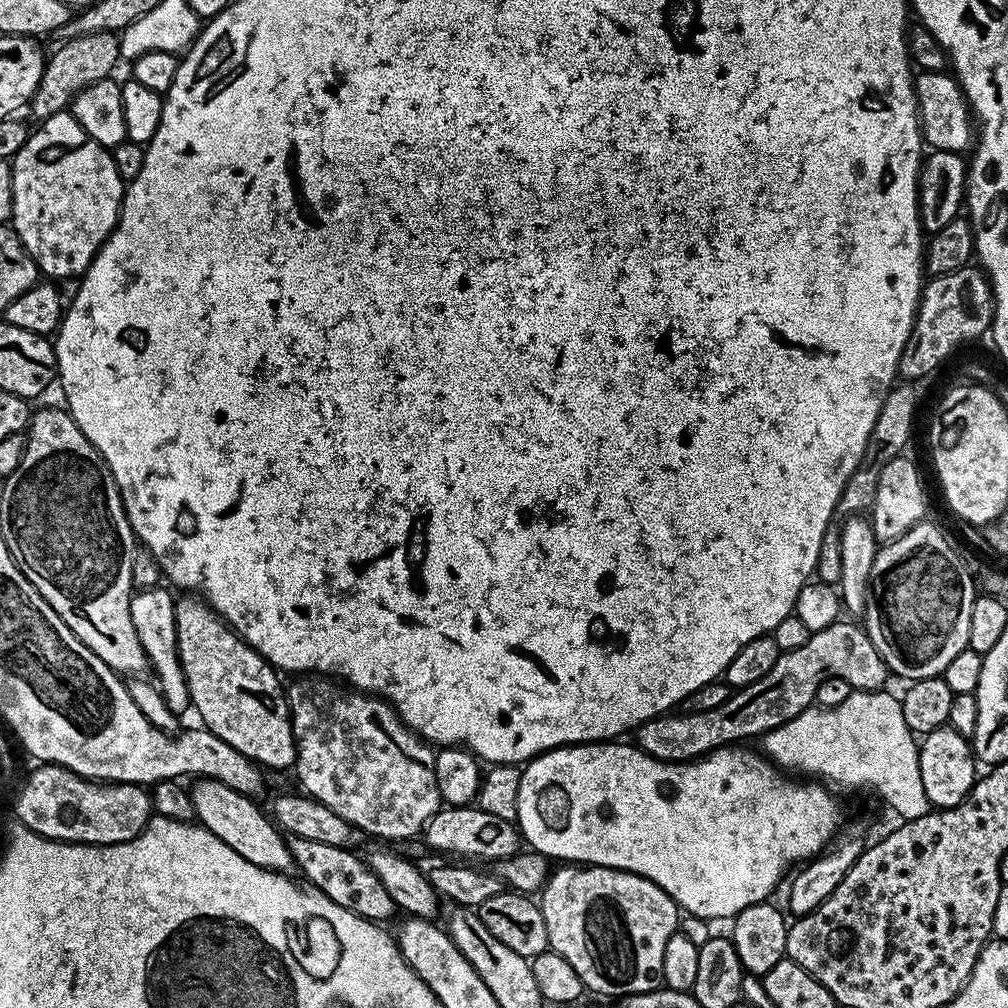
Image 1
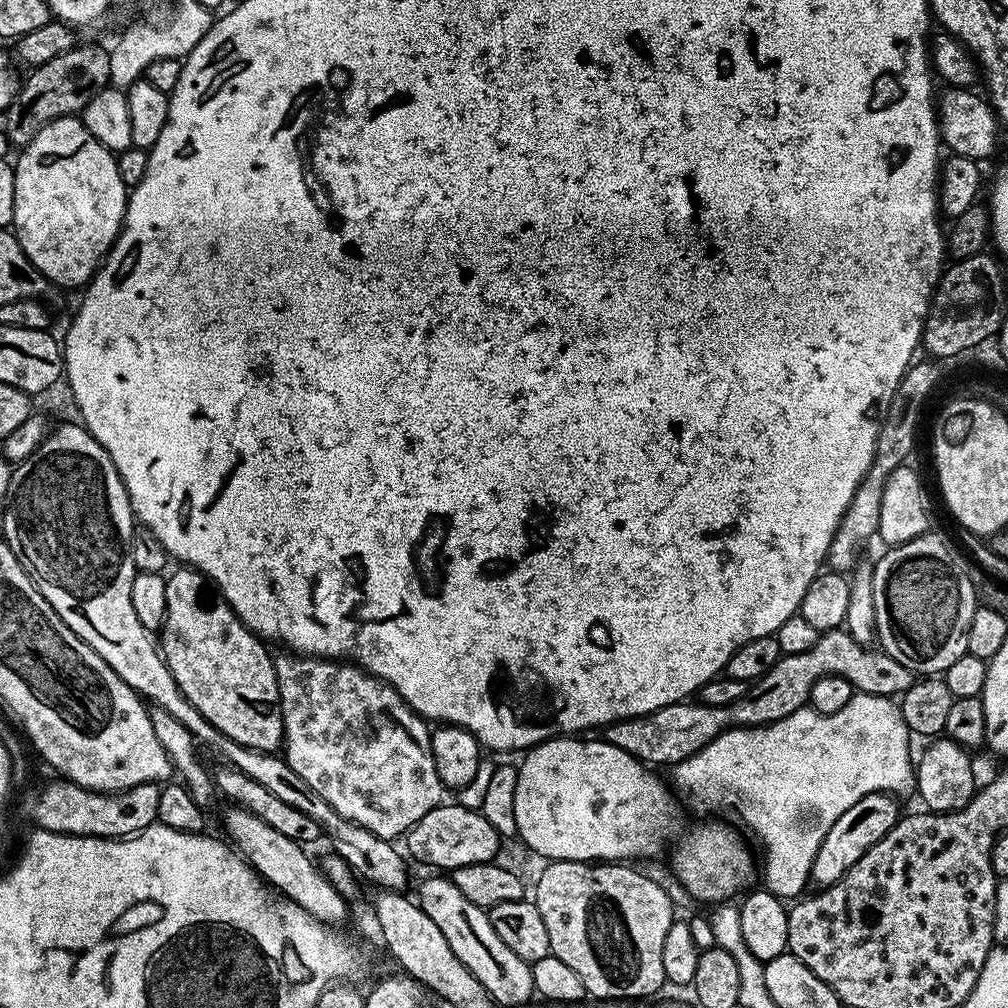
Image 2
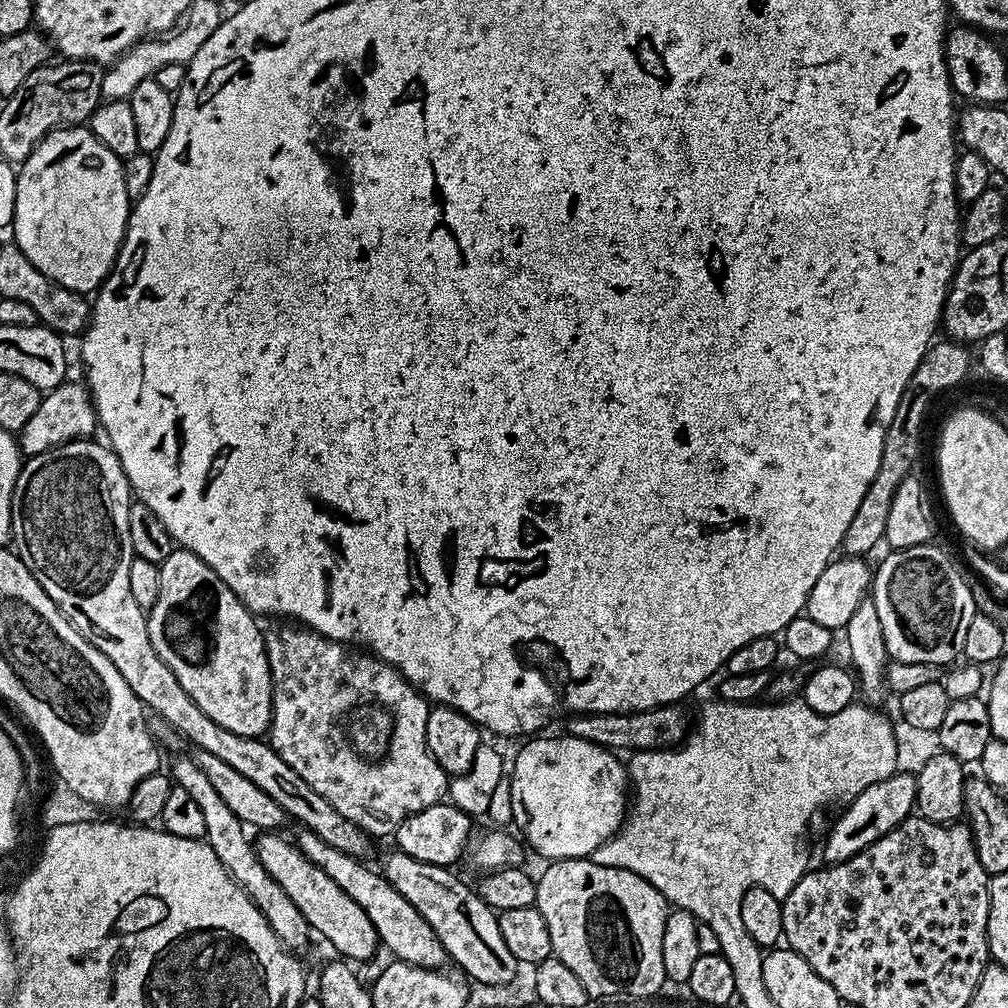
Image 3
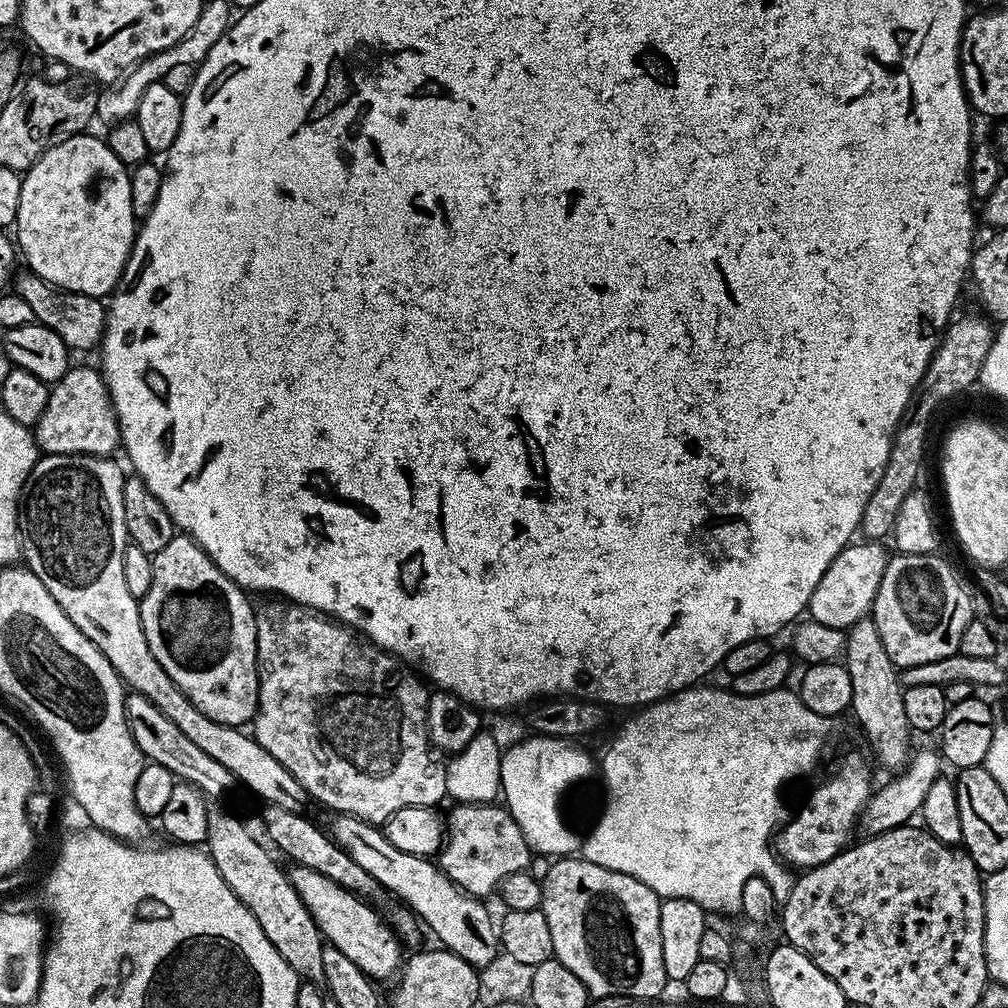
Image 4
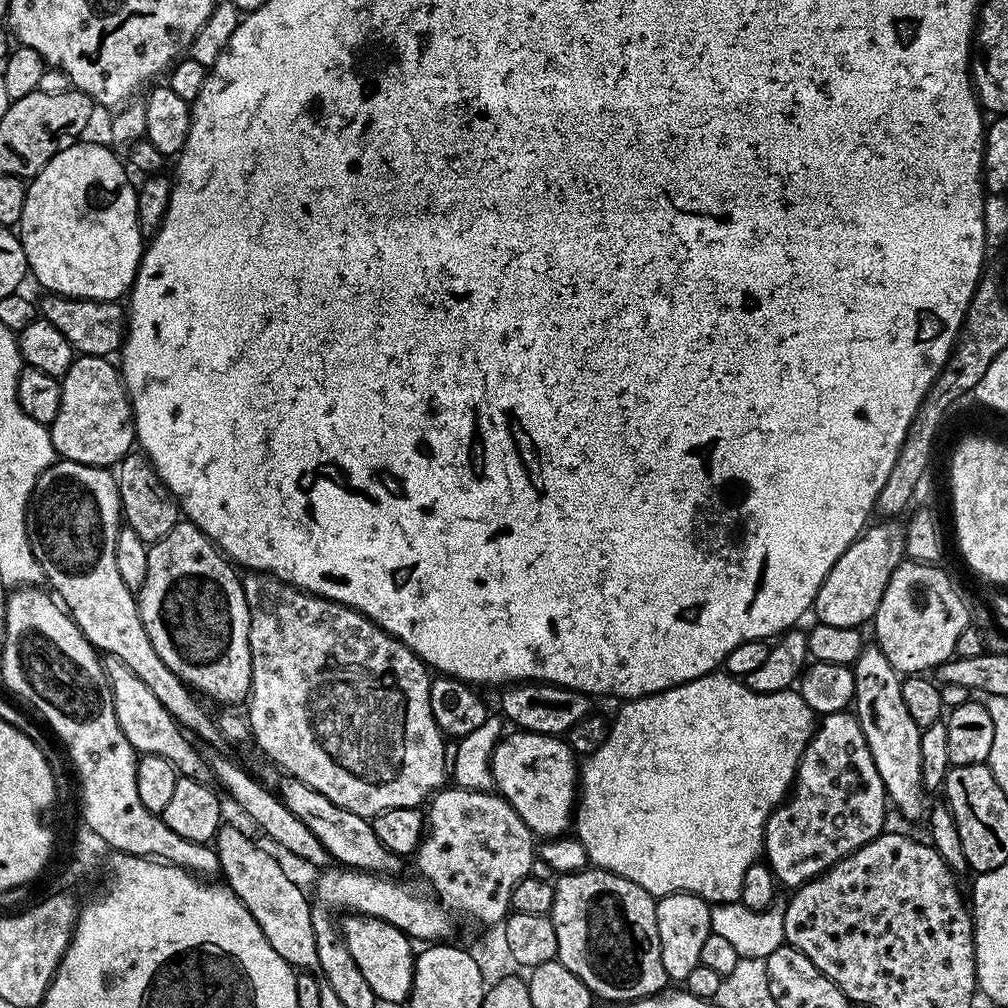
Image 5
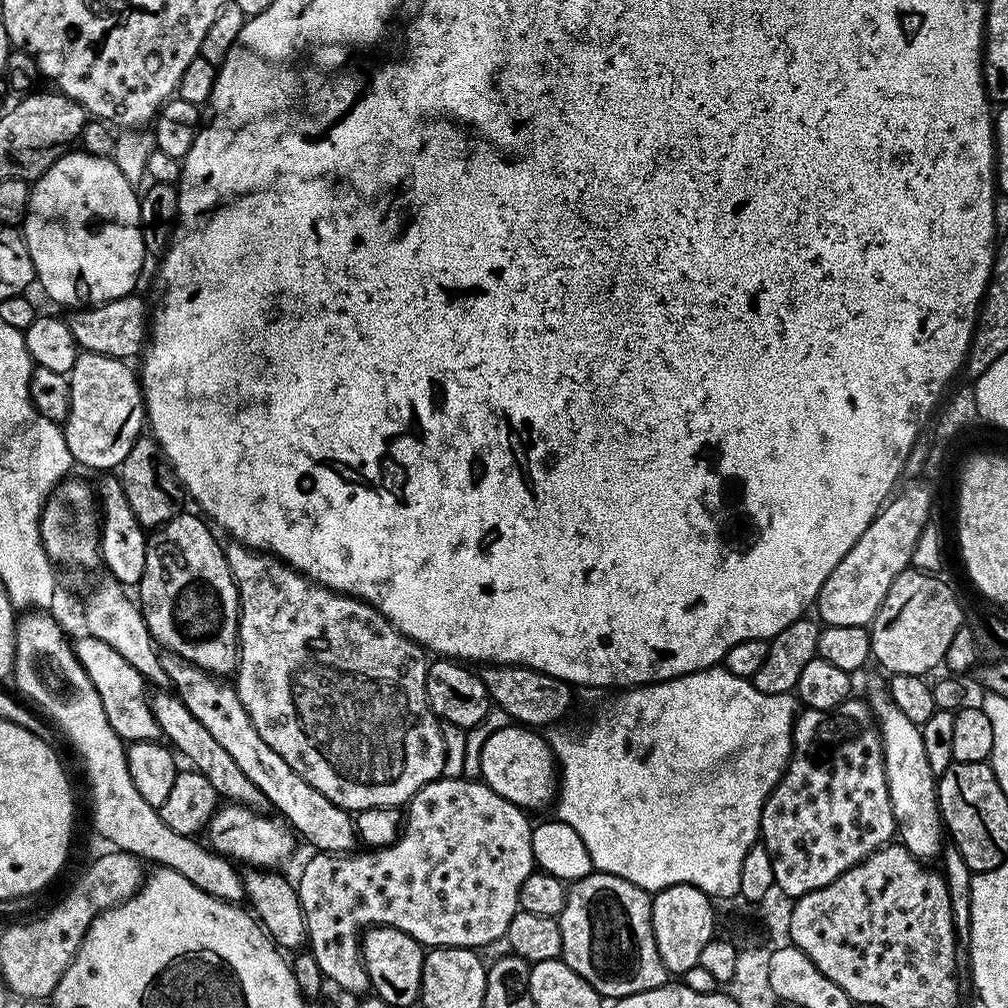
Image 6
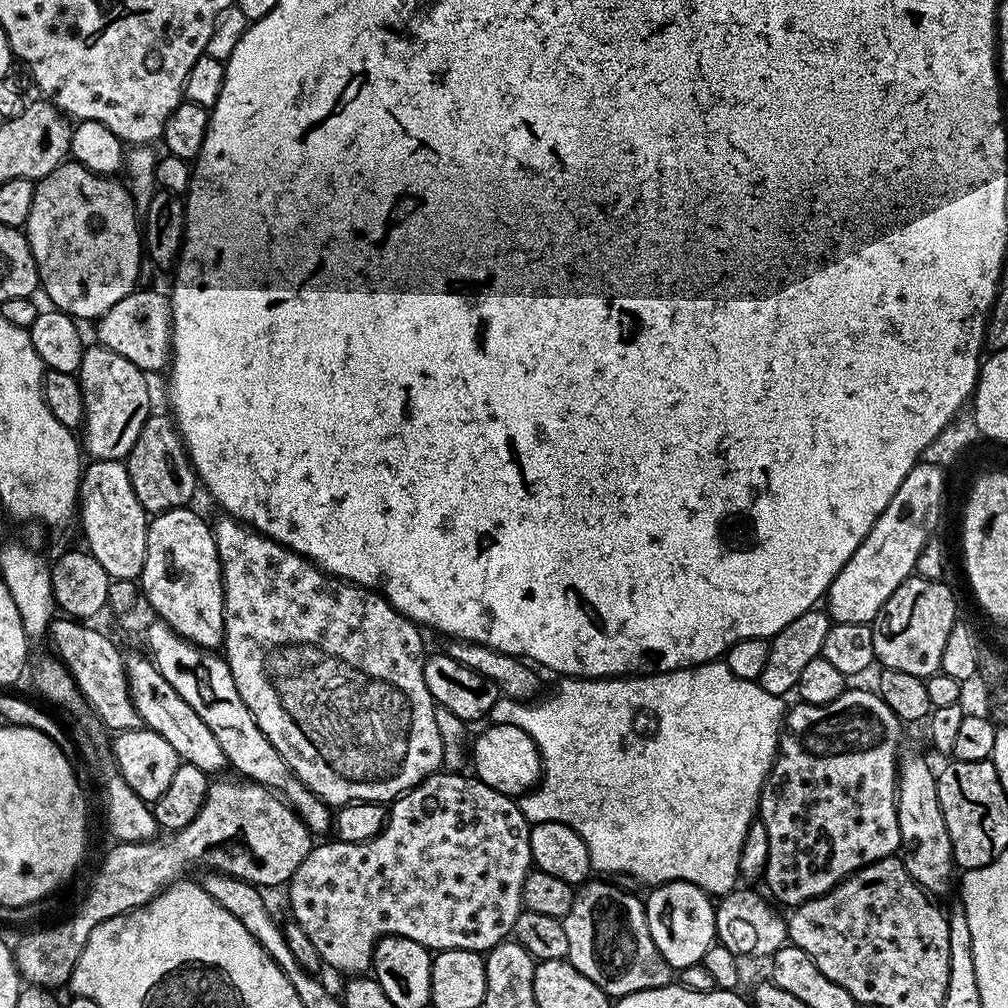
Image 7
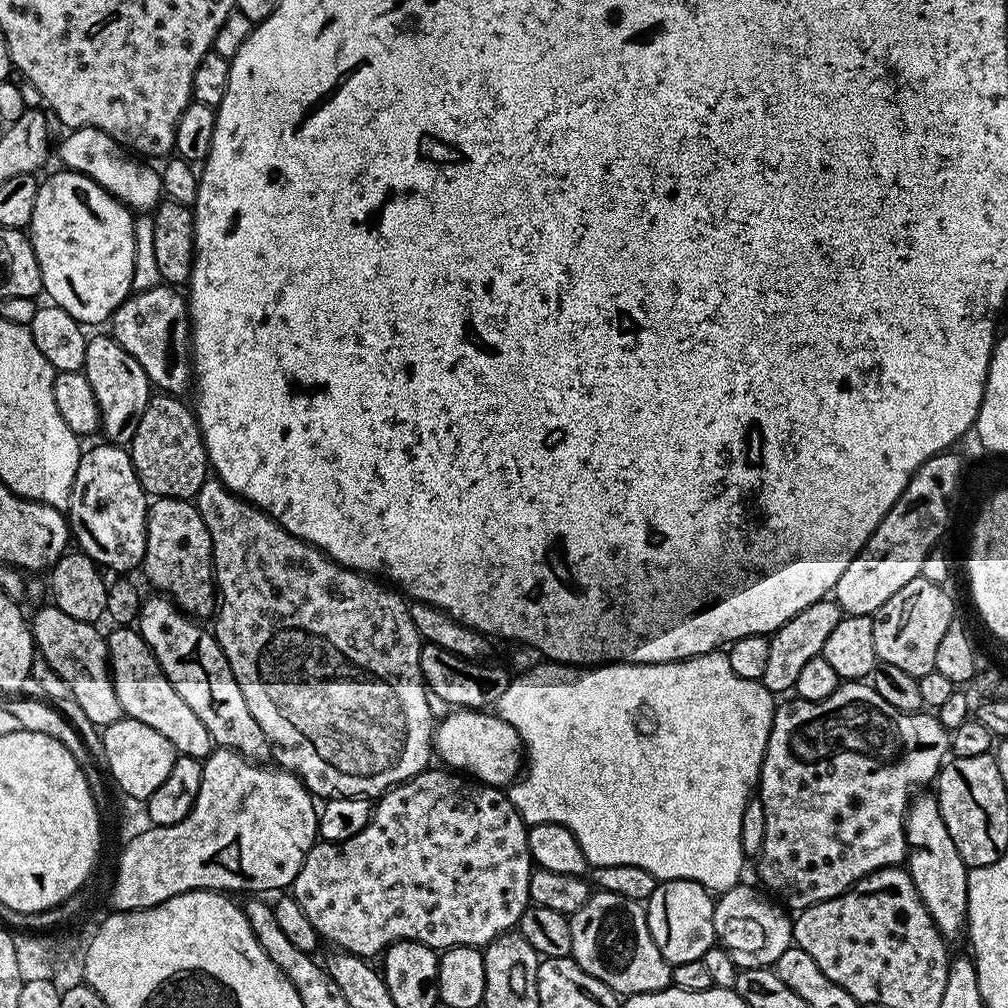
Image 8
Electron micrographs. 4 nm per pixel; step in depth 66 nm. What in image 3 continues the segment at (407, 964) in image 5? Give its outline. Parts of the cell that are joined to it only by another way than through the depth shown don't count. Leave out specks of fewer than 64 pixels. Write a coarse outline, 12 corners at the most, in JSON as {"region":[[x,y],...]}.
{"region":[[291,839],[257,858],[345,961],[381,943],[366,910]]}

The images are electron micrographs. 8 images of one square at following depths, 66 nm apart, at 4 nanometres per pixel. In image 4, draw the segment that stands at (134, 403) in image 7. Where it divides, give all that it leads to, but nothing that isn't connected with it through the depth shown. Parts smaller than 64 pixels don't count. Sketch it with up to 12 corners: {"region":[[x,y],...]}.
{"region":[[69,367],[34,426],[41,453],[111,457],[101,369]]}

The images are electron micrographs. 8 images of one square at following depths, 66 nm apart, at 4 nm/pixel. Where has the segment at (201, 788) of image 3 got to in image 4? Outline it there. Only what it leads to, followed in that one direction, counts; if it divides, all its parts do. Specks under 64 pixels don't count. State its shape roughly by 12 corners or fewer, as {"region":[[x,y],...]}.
{"region":[[228,810],[206,851],[297,976],[324,987],[324,940],[273,853]]}

